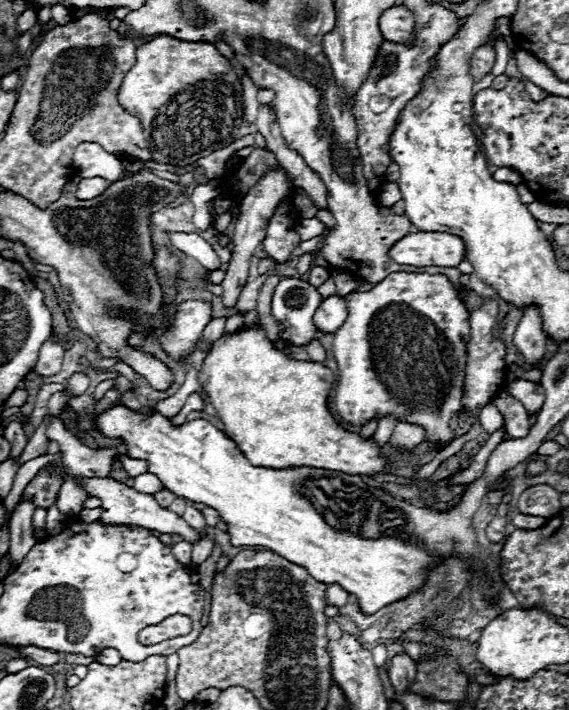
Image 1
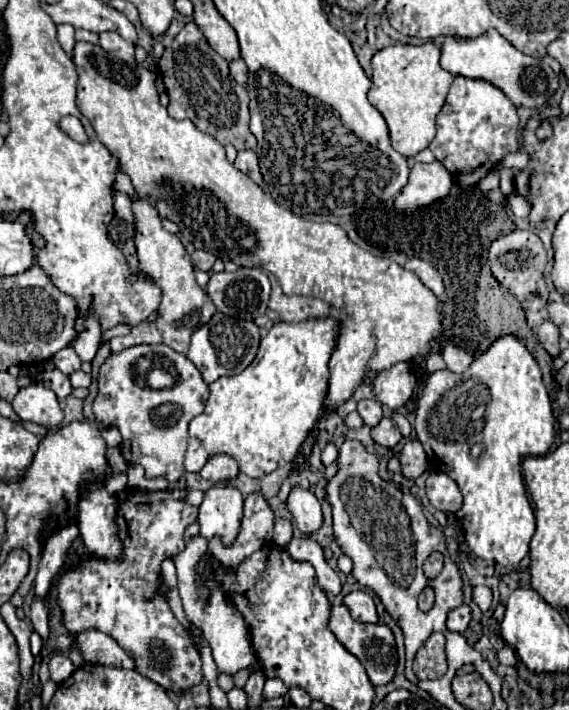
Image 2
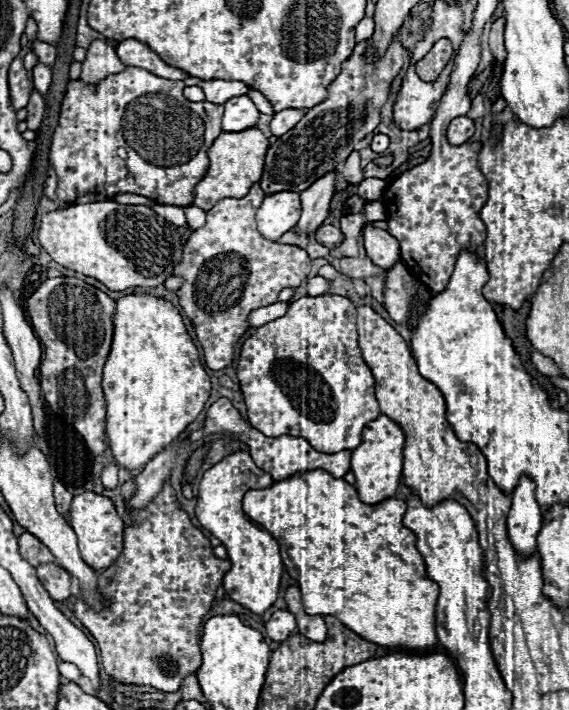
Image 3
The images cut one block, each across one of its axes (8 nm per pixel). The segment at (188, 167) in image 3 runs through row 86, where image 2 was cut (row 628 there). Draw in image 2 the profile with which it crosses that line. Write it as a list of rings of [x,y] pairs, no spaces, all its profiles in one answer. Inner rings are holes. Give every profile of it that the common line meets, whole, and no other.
[[[126,486],[122,492],[116,494],[118,512],[118,538],[122,542],[122,554],[118,560],[96,558],[86,554],[80,558],[78,566],[66,570],[58,580],[58,604],[62,608],[64,626],[72,636],[84,630],[100,630],[112,636],[136,662],[136,672],[146,676],[148,680],[156,682],[164,690],[172,692],[188,692],[192,686],[200,684],[202,680],[202,660],[198,650],[194,648],[192,640],[188,638],[184,626],[176,620],[174,612],[170,610],[164,594],[160,594],[160,564],[164,560],[172,560],[184,550],[184,530],[196,520],[196,506],[186,502],[186,488],[174,490],[158,490],[158,492],[144,492],[138,488]]]

